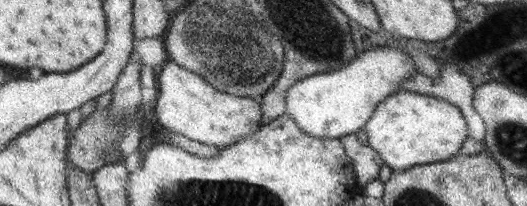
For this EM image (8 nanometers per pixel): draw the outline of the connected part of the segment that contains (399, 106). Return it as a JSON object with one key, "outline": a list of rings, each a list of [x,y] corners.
{"outline":[[[399,91],[386,97],[364,125],[368,145],[372,146],[385,165],[393,171],[443,162],[460,153],[466,141],[467,121],[458,107],[440,97]]]}

